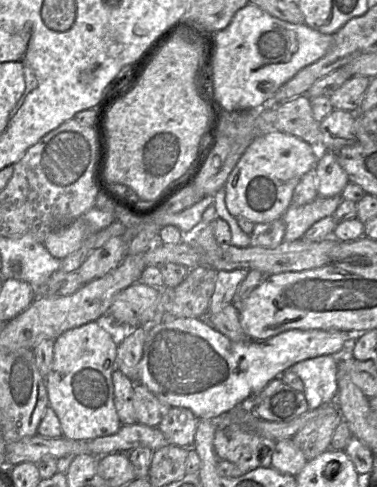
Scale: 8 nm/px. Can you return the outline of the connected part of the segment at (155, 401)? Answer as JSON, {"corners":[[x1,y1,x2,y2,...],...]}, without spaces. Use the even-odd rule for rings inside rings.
{"corners":[[140,382,133,384,133,405,137,423,150,427,157,427,171,408]]}

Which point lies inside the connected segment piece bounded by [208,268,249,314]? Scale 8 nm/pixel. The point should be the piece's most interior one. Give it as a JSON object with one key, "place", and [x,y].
{"place":[227,282]}

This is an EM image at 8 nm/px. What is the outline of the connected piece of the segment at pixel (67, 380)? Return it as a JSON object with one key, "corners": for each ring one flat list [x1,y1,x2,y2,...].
{"corners":[[96,321,69,329,55,339,53,362,45,385,48,404,59,418,63,437,92,440,113,435,121,428,112,382,116,355,117,344]]}

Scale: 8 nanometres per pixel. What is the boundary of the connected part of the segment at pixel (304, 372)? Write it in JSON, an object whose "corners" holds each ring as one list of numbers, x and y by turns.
{"corners":[[322,355,297,362,289,368,304,384,309,410,336,401,337,361,338,357,334,355]]}

